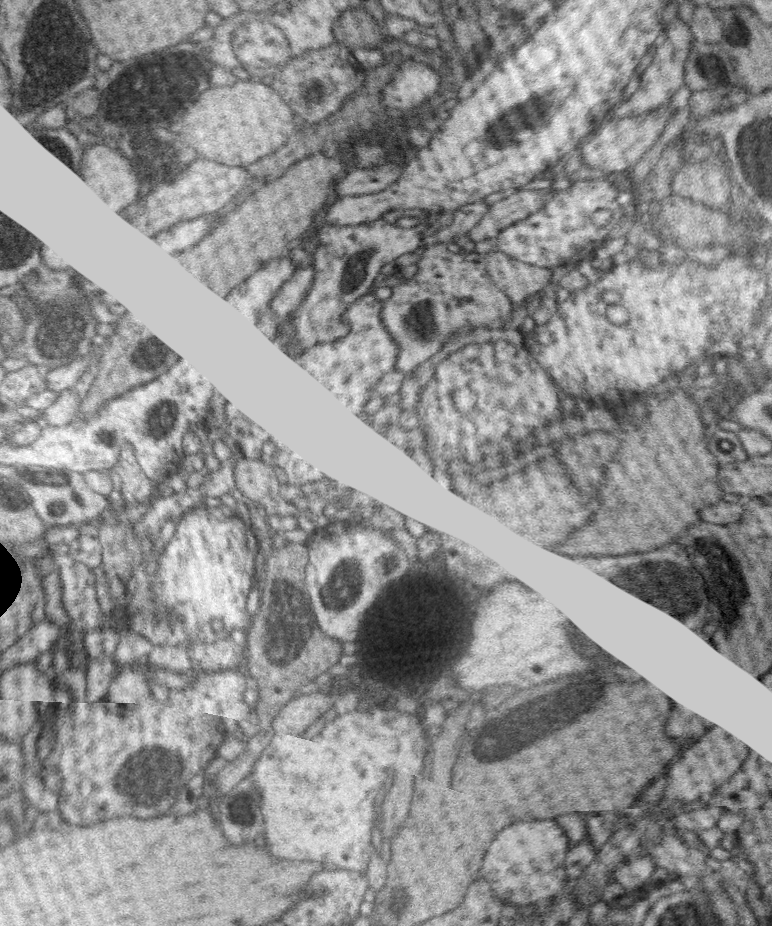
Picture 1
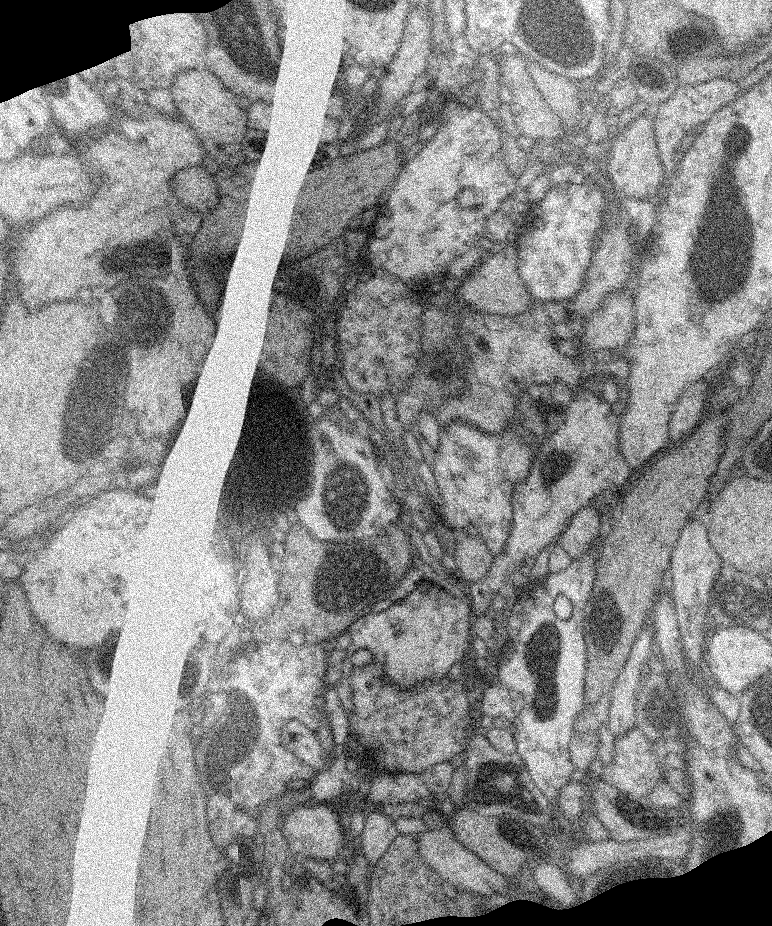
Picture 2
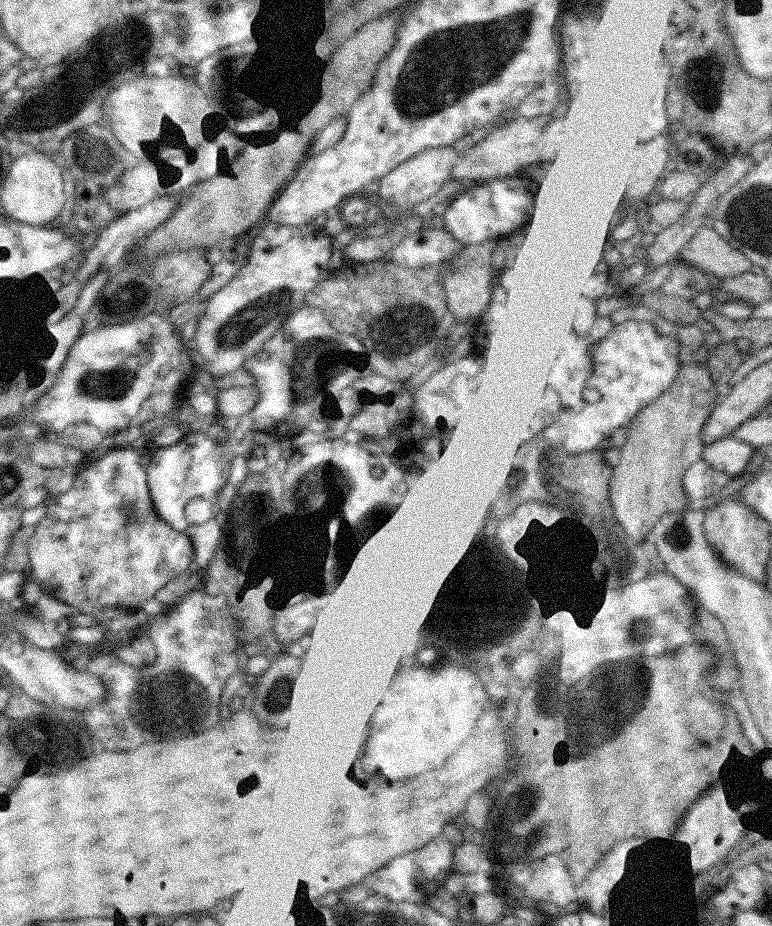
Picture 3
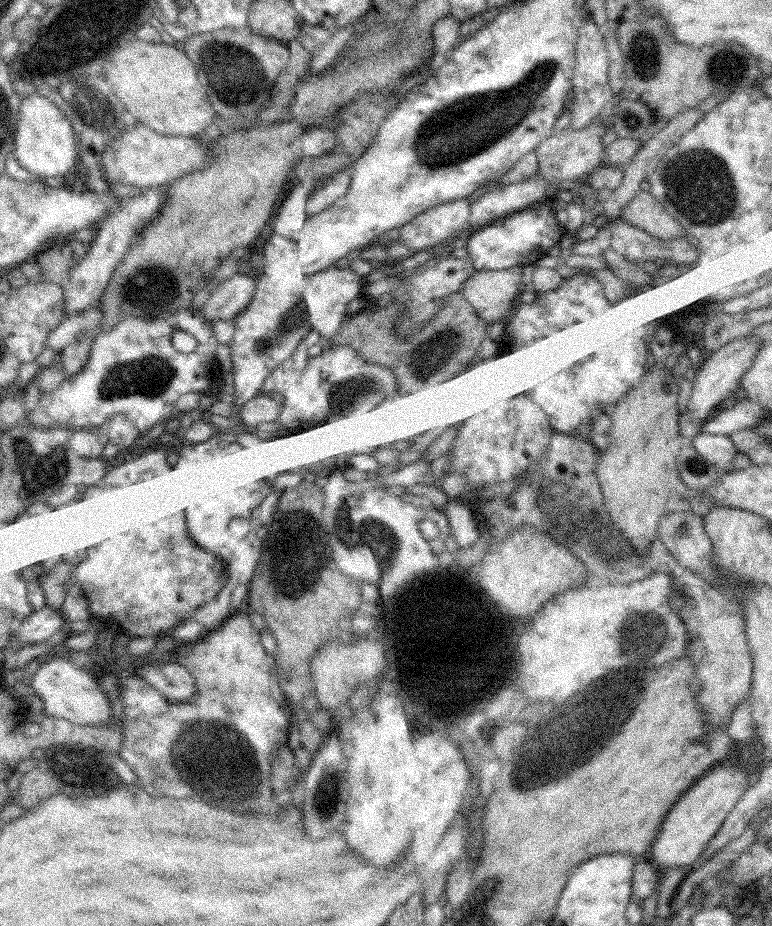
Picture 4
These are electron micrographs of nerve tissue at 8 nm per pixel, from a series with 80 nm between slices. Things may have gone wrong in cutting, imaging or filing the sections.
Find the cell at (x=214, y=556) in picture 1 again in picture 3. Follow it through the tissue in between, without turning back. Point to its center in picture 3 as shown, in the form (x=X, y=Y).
(x=302, y=375)

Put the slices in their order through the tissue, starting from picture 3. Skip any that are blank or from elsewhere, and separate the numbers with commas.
3, 4, 2, 1

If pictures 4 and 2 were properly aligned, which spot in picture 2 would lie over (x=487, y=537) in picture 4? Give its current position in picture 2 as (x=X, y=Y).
(x=310, y=364)

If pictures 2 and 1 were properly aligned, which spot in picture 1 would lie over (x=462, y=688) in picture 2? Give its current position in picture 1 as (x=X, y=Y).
(x=159, y=517)

